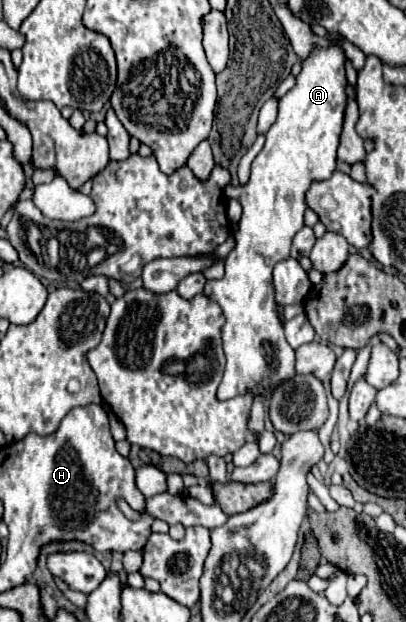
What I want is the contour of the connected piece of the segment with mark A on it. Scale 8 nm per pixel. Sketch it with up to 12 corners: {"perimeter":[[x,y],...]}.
{"perimeter":[[339,39],[313,47],[245,185],[225,275],[221,401],[291,379],[271,271],[337,163]]}

